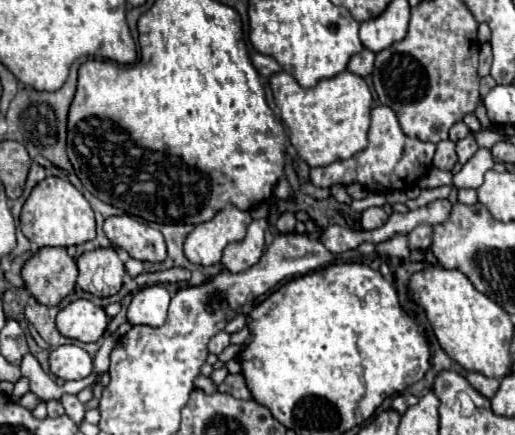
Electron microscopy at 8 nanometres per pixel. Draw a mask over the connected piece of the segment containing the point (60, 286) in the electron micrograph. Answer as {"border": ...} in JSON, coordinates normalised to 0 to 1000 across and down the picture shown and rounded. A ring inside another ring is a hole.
{"border":[[[76,570],[41,616],[49,662],[87,703],[111,703],[150,644],[150,607],[126,570]]]}

